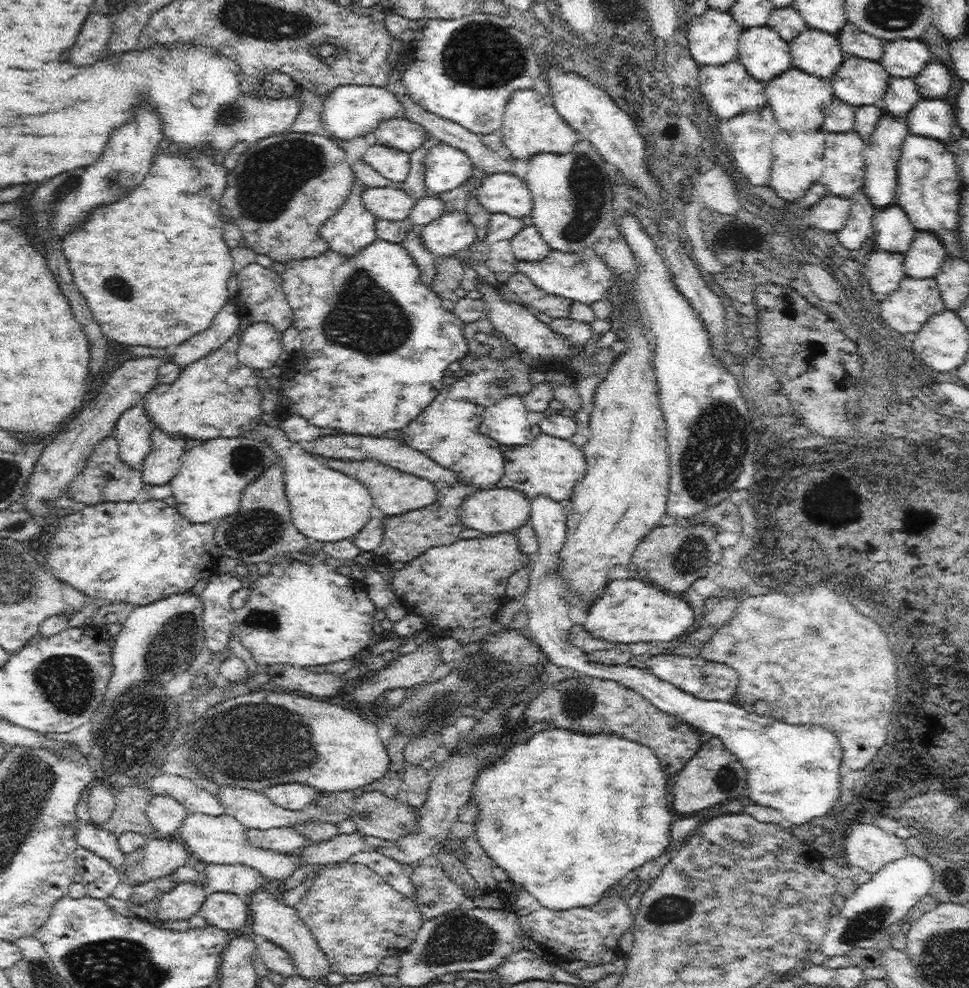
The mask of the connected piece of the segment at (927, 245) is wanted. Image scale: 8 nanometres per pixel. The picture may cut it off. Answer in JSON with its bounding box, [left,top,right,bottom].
[902,232,947,278]

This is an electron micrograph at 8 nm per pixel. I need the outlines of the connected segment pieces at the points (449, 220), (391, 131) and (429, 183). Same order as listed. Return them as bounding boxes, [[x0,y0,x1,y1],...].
[[420,212,476,257],[373,117,430,153],[424,142,474,194]]

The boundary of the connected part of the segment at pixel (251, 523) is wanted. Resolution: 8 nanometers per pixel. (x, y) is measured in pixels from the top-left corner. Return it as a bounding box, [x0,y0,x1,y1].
[214,458,306,567]

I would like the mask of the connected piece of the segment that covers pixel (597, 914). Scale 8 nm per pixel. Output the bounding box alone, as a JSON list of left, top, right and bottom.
[485,882,633,965]

